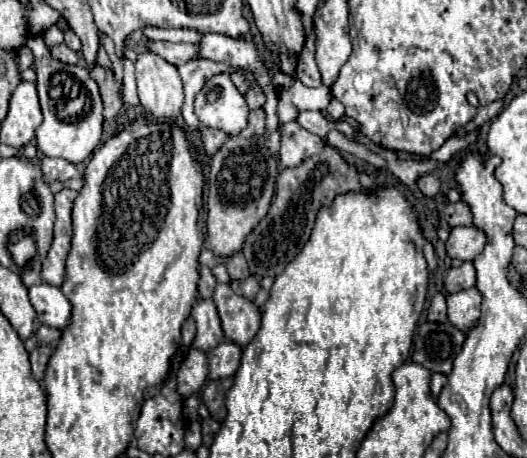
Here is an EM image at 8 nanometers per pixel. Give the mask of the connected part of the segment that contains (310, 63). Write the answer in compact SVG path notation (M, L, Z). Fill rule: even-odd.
M311 31L306 38L304 49L300 54L300 61L296 67L296 77L308 87L318 87L322 85L321 74L319 72L316 60L316 37L314 32Z

